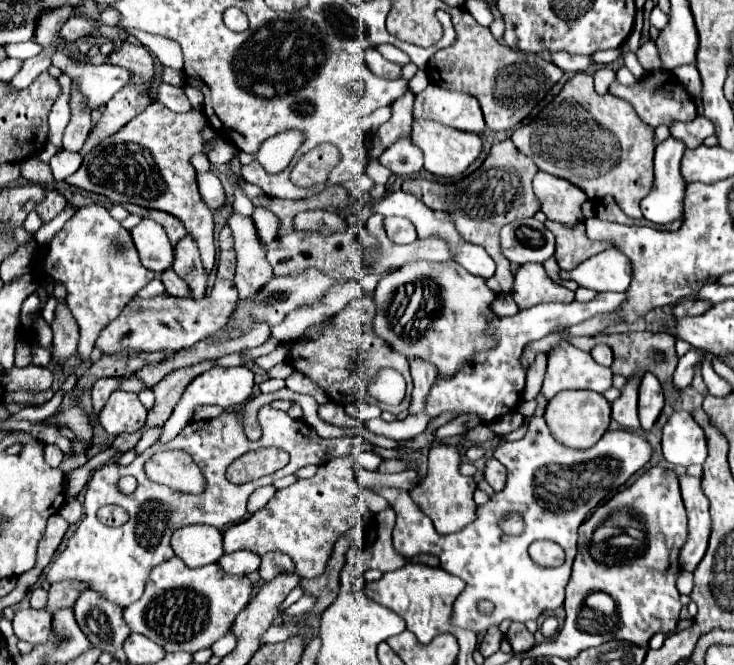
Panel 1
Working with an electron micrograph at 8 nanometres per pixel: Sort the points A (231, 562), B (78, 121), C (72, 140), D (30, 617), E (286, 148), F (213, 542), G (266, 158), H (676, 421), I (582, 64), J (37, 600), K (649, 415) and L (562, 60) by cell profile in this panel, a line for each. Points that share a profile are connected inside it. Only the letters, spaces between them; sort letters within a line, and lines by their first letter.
A
B C
D
E G
F
H
I L
J
K

